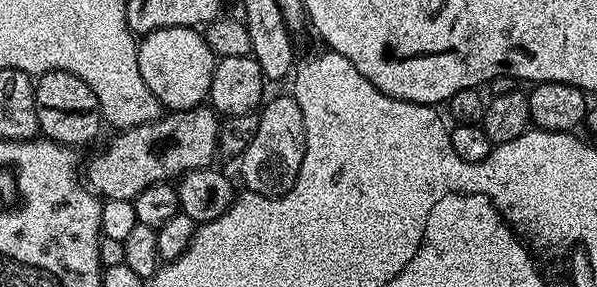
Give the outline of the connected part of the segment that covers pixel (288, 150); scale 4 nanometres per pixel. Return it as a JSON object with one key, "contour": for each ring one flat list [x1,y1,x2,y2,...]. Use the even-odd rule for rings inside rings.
{"contour":[[291,96,271,98,260,107,259,132,255,132,255,137,247,144,239,163,241,162,241,178,245,181,244,189,268,198,279,198,297,183,299,168,303,164,305,113]]}

